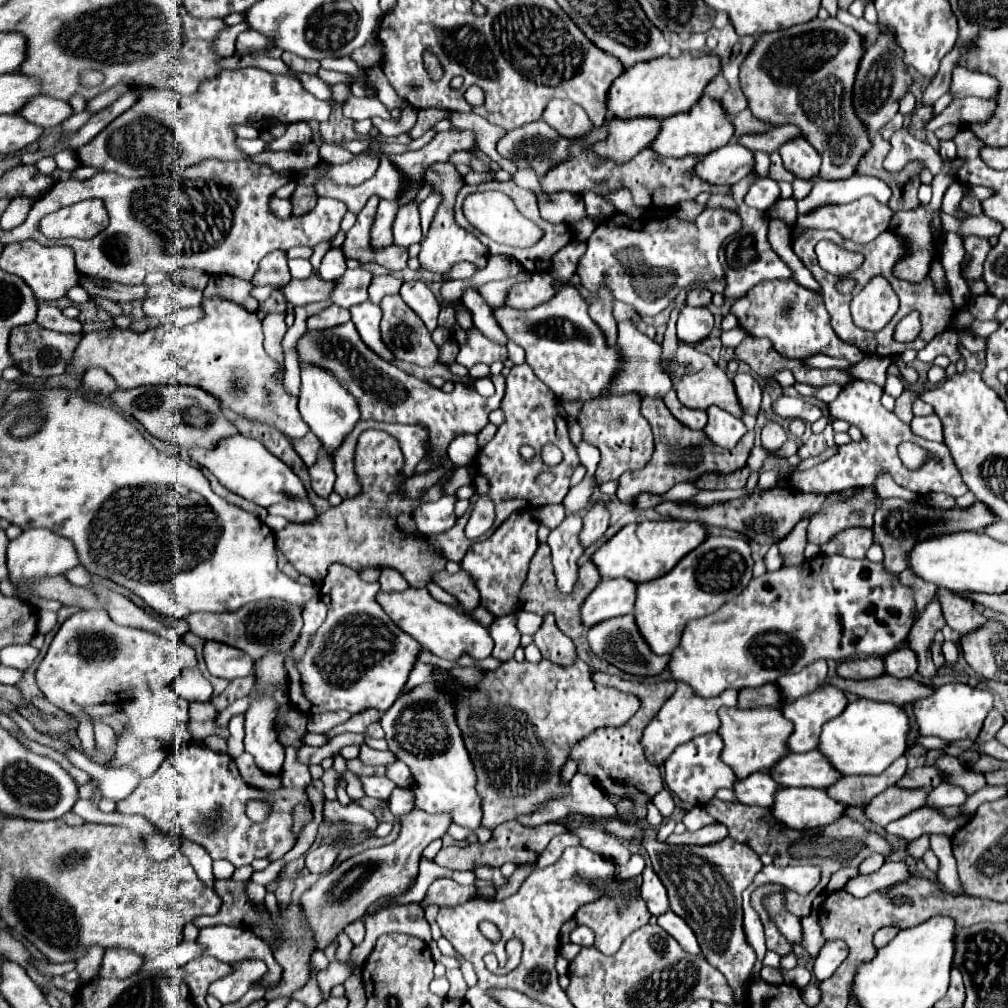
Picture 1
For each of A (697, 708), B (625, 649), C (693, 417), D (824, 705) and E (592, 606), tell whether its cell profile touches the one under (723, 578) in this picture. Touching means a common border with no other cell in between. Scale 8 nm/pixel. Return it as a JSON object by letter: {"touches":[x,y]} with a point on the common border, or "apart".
{"A":"apart","B":{"touches":[645,640]},"C":"apart","D":"apart","E":{"touches":[634,598]}}

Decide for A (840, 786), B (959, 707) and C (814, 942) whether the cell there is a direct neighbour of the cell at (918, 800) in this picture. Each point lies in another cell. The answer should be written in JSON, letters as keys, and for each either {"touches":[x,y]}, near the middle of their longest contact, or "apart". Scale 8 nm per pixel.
{"A":{"touches":[878,794]},"B":"apart","C":"apart"}

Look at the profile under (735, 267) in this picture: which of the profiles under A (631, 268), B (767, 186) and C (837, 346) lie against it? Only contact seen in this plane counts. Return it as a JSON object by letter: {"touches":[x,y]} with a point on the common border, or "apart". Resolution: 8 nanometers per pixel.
{"A":{"touches":[724,240]},"B":{"touches":[748,204]},"C":{"touches":[760,282]}}

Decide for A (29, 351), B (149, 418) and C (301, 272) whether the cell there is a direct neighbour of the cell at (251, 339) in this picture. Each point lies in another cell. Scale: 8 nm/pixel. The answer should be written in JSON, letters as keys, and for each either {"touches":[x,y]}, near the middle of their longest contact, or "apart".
{"A":{"touches":[74,352]},"B":{"touches":[176,384]},"C":"apart"}

